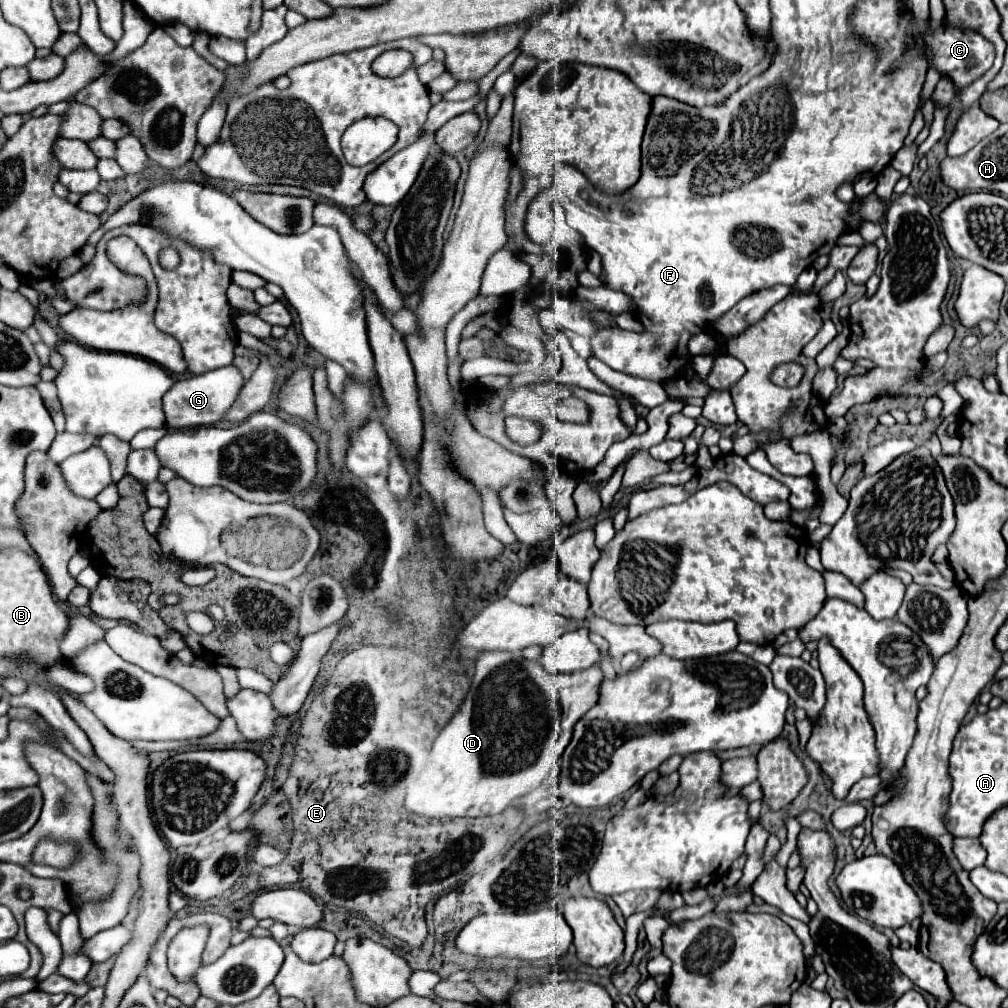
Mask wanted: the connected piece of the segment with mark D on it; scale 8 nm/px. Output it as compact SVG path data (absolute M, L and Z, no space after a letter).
M479 652L477 658L475 658L475 676L473 676L471 688L469 688L467 696L463 698L459 710L453 714L453 718L447 722L447 726L435 738L433 750L431 750L431 764L421 774L417 784L407 790L405 808L409 808L411 812L415 812L419 816L427 816L427 818L459 818L459 816L475 818L475 816L493 816L493 814L503 812L505 808L509 808L513 804L513 800L521 798L523 794L531 792L531 790L535 790L537 786L541 786L543 780L557 768L563 750L571 742L573 726L593 706L593 702L597 702L597 686L601 684L601 680L603 680L603 672L601 672L599 664L595 664L591 668L585 668L585 670L579 670L579 672L573 672L573 674L553 674L551 676L549 672L545 672L545 668L541 664L525 660L523 656L519 656L515 652Z

